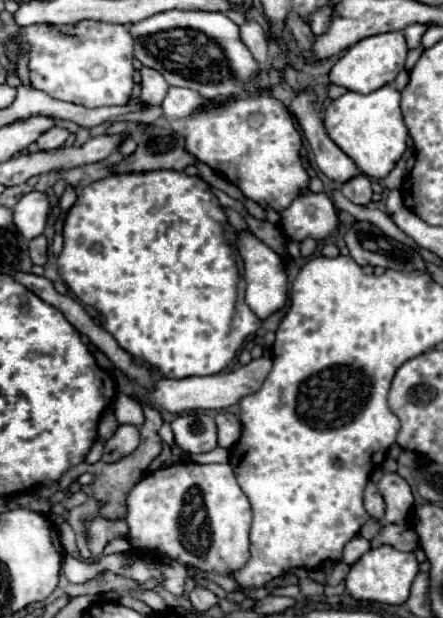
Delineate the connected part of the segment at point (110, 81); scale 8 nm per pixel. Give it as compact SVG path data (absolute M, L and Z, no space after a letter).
M91 20L73 26L33 24L21 28L17 40L29 44L33 88L87 108L129 102L133 90L133 38L129 38L129 26L109 26Z

